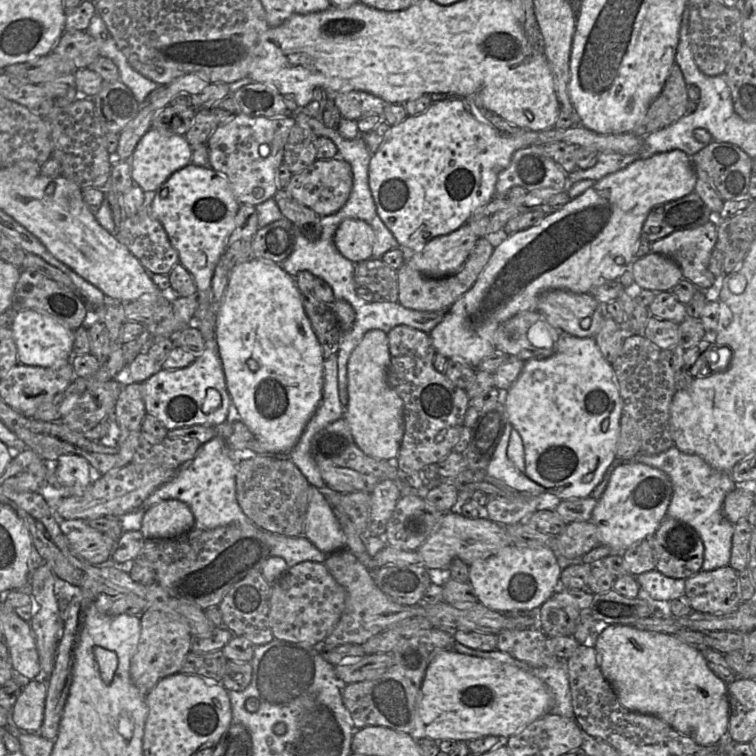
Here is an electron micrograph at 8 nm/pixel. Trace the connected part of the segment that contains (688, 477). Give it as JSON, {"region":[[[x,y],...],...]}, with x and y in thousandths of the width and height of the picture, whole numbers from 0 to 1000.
{"region":[[[889,590],[868,602],[845,599],[835,610],[821,610],[815,606],[780,656],[788,661],[796,656],[811,620],[821,611],[852,612],[877,623],[885,631],[890,652],[882,683],[906,690],[925,706],[931,722],[931,741],[927,755],[939,755],[964,747],[971,694],[959,685],[955,672],[960,655],[978,642],[968,635],[966,624],[950,622],[939,616],[927,604],[905,599],[894,590]]]}

